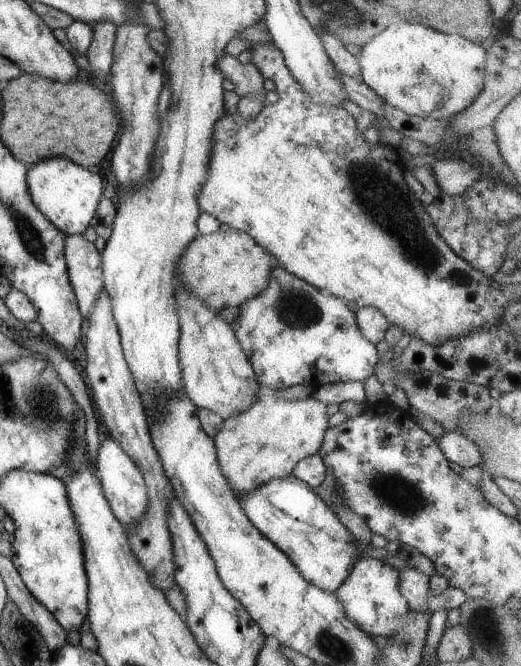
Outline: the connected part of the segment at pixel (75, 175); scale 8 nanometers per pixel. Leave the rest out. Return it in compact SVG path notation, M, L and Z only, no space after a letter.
M50 158L28 167L28 191L42 215L65 236L85 234L92 224L102 196L103 180L68 158Z

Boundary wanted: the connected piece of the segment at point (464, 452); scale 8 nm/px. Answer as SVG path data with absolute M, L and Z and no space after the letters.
M444 432L435 441L449 462L460 465L463 469L480 465L482 456L478 446L463 436L460 432Z

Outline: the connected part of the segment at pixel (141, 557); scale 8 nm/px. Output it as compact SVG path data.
M106 291L100 294L94 312L90 312L88 318L88 332L86 332L86 354L88 360L86 368L82 369L83 376L92 389L94 400L100 417L104 420L108 429L108 436L111 437L126 452L126 455L133 460L142 472L146 487L148 488L148 506L146 514L134 526L125 528L126 538L130 544L130 550L142 570L148 574L154 588L162 590L164 594L176 584L173 564L173 547L170 528L168 528L168 506L172 502L174 488L170 484L164 466L160 462L158 450L154 448L147 413L143 407L142 400L135 382L132 378L128 364L126 363L119 336L118 328L112 314L110 298Z

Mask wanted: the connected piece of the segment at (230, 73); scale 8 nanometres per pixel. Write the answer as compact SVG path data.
M224 54L218 58L216 66L223 73L224 79L234 84L234 91L241 98L244 96L266 98L265 79L260 72L256 72L254 64L242 64L237 58Z

